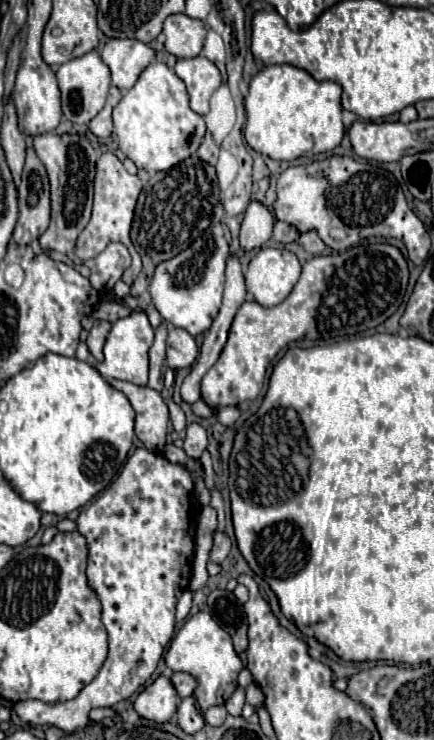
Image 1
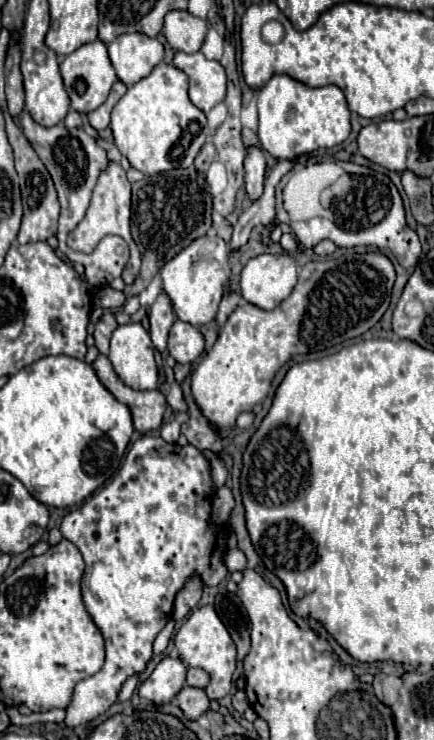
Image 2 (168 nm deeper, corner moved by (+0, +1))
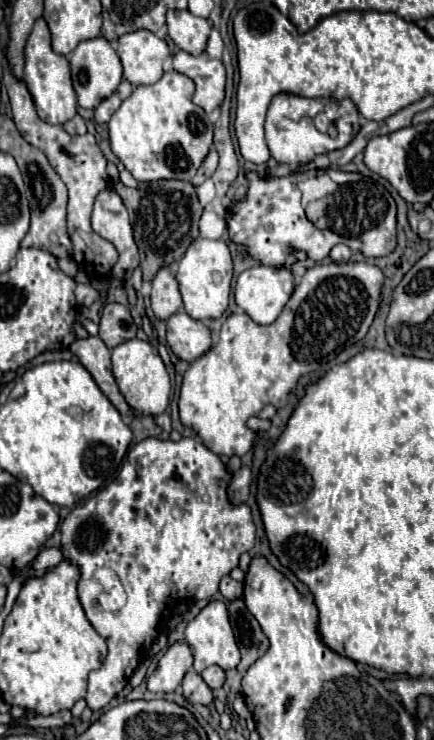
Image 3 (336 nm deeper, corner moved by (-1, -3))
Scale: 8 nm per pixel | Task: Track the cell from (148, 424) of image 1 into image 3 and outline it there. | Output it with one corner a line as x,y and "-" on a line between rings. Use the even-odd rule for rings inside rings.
87,336
87,338
75,338
69,350
79,358
79,362
89,370
101,392
111,400
111,404
121,412
121,416
133,416
133,410
127,406
125,398
121,396
111,366
107,360
111,360
109,348
103,344
99,336

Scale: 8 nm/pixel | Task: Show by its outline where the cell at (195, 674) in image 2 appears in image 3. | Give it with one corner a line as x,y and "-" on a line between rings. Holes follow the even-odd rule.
219,666
205,668
205,670
201,672
201,676
203,676
203,680
207,682
209,688
221,688
223,682
225,682
225,670
219,668

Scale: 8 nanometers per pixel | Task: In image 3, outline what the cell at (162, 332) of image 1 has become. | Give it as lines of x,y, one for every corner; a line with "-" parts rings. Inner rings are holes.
163,266
153,278
153,290
151,290
151,308
155,312
155,318
167,320
175,312
179,312
181,306
183,300
175,274
169,270
169,266

